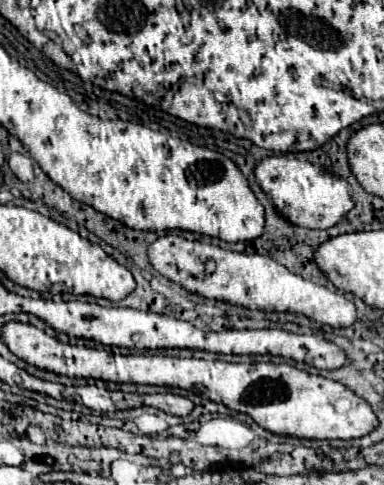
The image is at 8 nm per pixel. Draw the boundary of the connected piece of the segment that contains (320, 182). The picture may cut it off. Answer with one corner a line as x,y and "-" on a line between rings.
268,156
262,158
254,168
256,182
274,202
276,210
296,226
302,228
330,228
338,224
352,208
354,202
348,192
348,182
342,176
336,176
320,166
310,162
286,156

